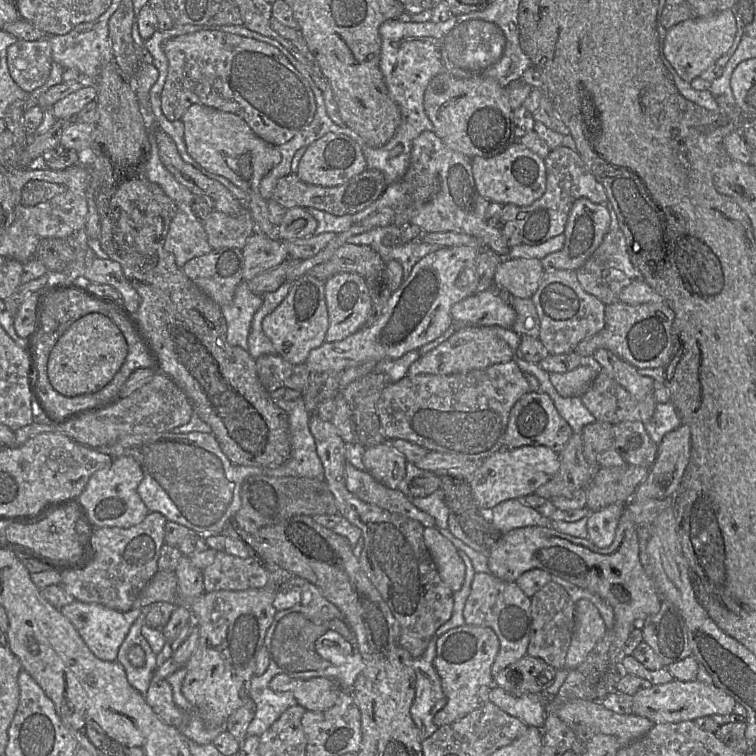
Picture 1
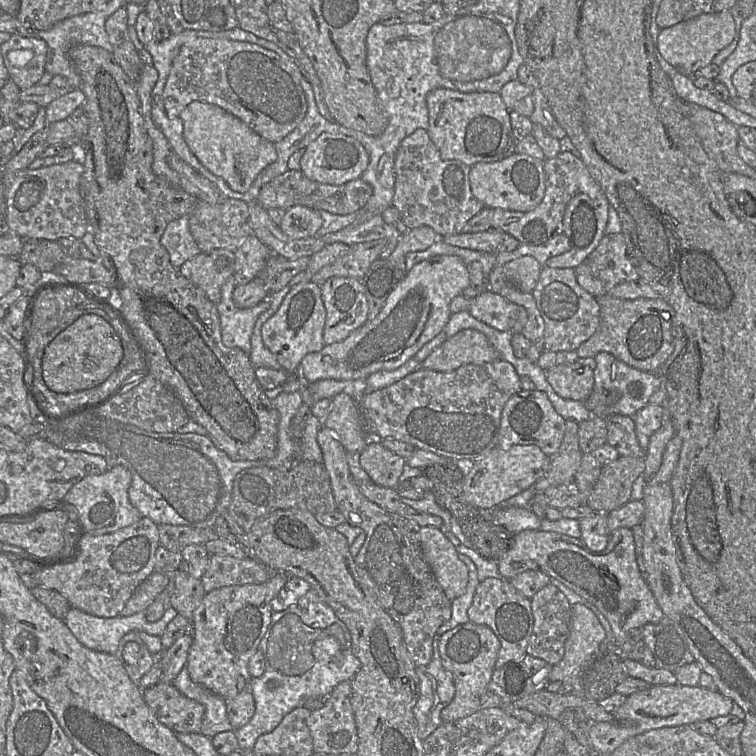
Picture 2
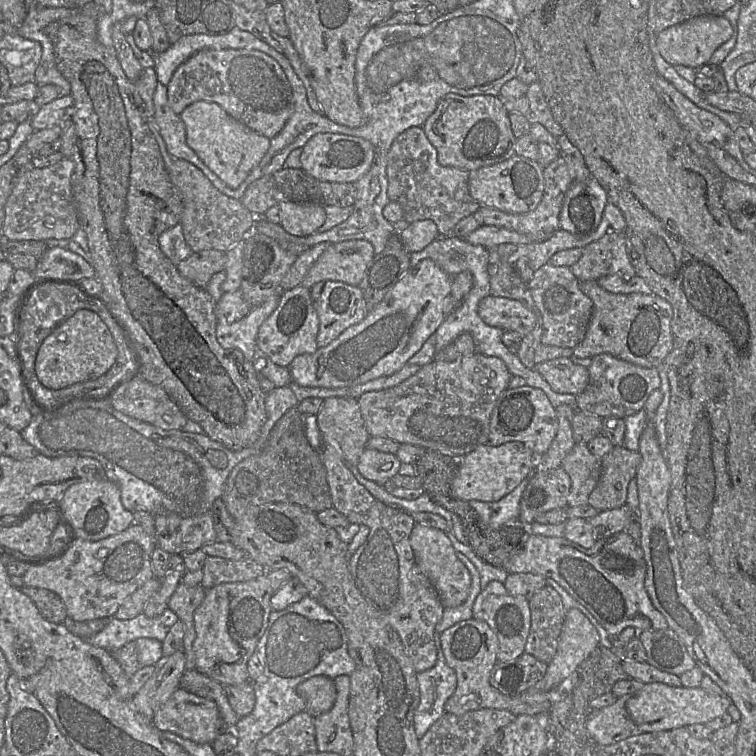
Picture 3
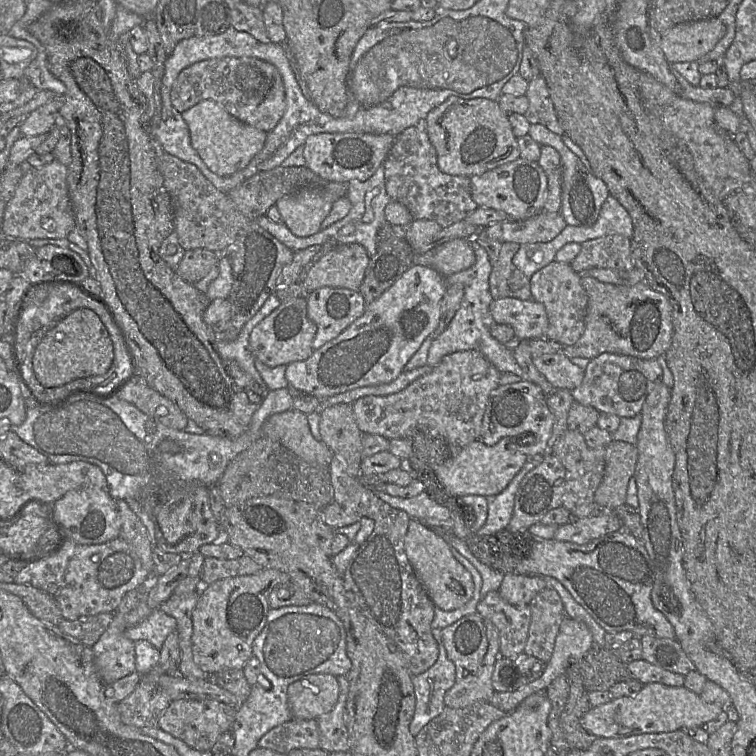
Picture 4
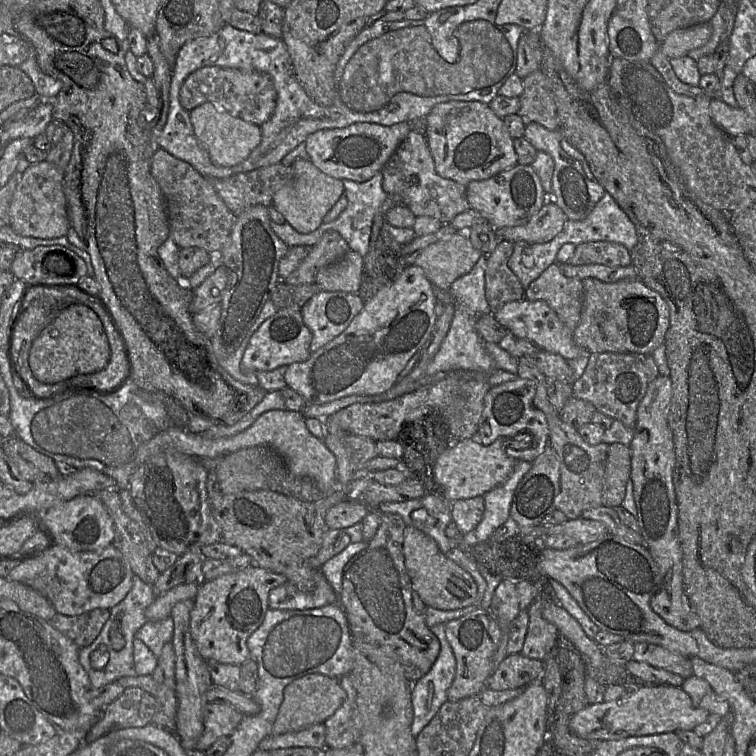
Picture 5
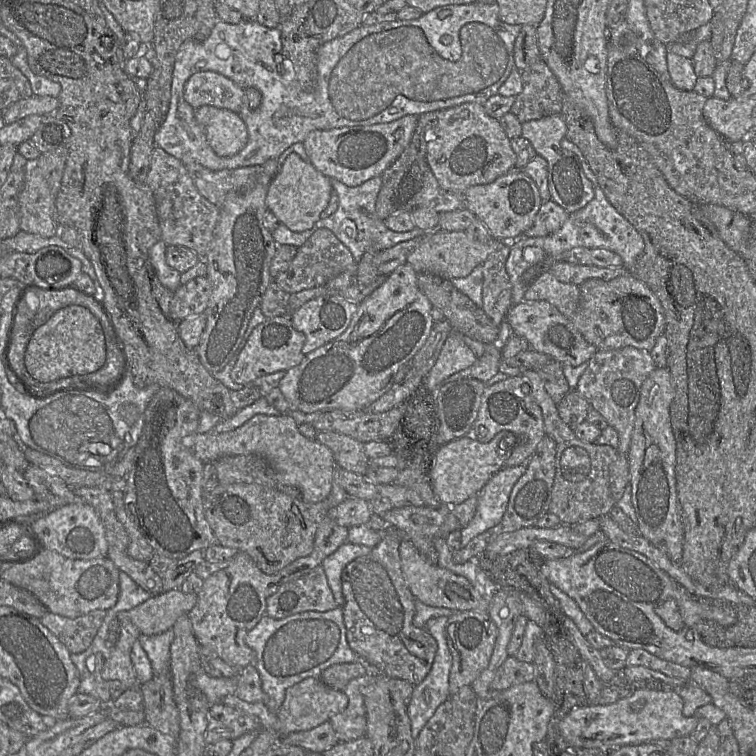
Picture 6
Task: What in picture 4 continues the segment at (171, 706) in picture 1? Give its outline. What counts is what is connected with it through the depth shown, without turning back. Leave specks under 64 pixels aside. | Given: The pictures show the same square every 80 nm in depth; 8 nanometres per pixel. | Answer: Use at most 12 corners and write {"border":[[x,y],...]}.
{"border":[[213,699],[169,703],[156,726],[209,753],[238,707]]}

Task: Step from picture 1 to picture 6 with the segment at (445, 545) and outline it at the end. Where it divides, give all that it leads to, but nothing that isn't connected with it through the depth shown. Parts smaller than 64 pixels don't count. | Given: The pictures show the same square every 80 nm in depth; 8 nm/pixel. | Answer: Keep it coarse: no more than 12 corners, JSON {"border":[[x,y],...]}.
{"border":[[409,539],[399,548],[406,583],[427,606],[487,612],[463,576],[429,563]]}

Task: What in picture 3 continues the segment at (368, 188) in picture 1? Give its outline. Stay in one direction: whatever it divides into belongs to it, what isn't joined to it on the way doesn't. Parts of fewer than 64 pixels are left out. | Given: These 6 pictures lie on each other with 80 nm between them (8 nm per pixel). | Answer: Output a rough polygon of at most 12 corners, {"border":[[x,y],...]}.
{"border":[[282,168],[249,184],[240,201],[255,217],[286,201],[353,206],[352,182]]}

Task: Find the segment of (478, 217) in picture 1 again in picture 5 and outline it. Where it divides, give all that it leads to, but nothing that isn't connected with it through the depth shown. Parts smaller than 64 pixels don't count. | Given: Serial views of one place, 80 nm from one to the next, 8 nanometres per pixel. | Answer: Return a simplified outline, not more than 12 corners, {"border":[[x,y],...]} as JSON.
{"border":[[413,130],[382,169],[384,191],[449,224],[470,209]]}

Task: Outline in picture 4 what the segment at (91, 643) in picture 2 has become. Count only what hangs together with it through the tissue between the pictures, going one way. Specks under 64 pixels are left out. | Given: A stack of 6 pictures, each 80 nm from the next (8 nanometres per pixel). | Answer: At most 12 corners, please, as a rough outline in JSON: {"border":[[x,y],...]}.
{"border":[[160,609],[128,628],[131,641],[146,640],[159,651],[176,629],[176,619]]}

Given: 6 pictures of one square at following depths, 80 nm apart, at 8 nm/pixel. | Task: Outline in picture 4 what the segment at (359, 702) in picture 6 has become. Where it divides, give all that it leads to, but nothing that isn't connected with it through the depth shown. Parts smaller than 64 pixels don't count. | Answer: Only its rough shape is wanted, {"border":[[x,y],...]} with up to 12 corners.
{"border":[[346,676],[336,677],[339,696],[317,719],[319,748],[349,751]]}

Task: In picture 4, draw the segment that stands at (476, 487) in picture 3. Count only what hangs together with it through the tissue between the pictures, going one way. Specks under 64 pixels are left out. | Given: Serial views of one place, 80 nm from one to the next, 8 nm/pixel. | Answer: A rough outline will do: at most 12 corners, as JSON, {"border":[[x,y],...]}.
{"border":[[523,435],[480,439],[436,469],[456,497],[502,492],[523,465]]}

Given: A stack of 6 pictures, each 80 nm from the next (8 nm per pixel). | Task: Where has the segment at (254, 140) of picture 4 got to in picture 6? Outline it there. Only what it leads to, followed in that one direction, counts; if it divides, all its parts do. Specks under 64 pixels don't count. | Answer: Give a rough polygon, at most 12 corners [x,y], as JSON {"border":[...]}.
{"border":[[204,105],[195,119],[220,157],[248,141],[236,112]]}

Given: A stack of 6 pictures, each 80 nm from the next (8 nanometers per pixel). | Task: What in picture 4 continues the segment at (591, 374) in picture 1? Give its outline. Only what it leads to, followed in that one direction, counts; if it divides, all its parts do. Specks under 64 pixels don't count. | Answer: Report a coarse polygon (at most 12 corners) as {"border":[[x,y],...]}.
{"border":[[564,352],[534,358],[555,389],[572,391],[585,371]]}

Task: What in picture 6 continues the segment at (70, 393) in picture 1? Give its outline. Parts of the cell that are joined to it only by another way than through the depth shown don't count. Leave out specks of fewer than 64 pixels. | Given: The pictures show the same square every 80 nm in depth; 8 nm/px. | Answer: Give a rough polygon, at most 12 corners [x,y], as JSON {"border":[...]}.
{"border":[[66,306],[34,331],[27,371],[42,382],[93,373],[101,324]]}

